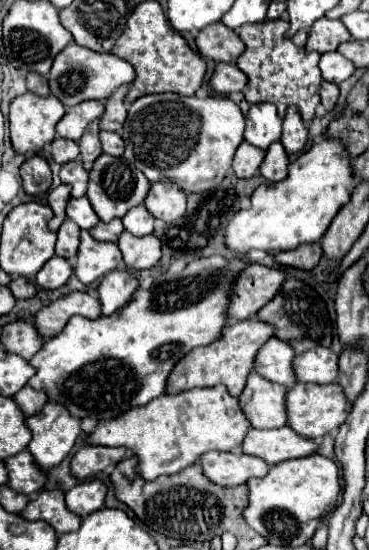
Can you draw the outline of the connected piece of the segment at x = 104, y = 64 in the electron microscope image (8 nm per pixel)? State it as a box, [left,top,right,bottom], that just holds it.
[50,42,134,108]

